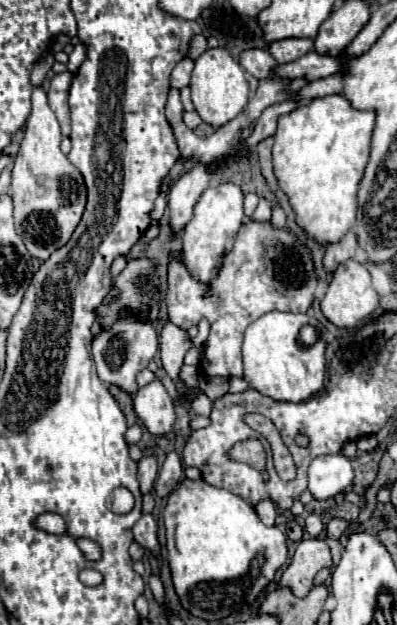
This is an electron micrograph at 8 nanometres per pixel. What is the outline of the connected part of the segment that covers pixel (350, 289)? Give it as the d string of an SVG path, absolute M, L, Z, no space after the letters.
M349 259L347 263L341 263L329 283L329 289L321 301L321 313L337 327L353 329L357 327L365 317L369 317L379 305L379 295L371 287L371 275L365 265Z

